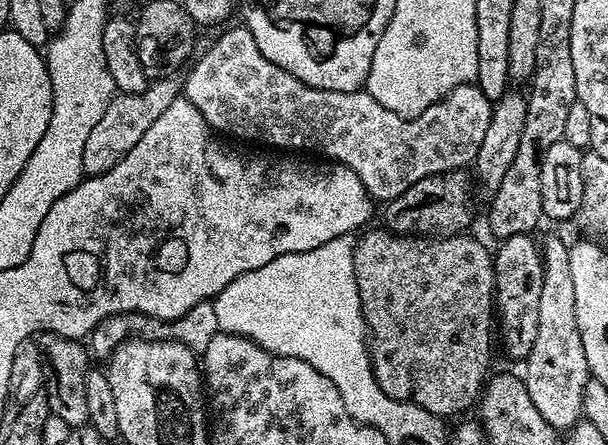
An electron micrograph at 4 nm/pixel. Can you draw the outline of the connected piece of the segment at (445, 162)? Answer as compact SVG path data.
M247 27L239 28L225 28L225 33L201 55L196 66L195 63L191 66L193 69L188 78L182 81L183 96L202 111L202 119L206 119L217 134L241 137L244 141L261 141L264 144L261 146L275 147L280 151L303 151L350 167L350 171L362 179L362 187L366 187L376 203L393 201L414 187L418 179L452 173L475 162L478 147L482 147L482 139L486 136L486 127L490 127L493 107L493 102L482 95L479 85L469 83L454 87L441 101L435 101L417 117L403 117L394 111L386 111L386 107L382 107L382 103L364 89L326 91L310 87L302 83L302 79L294 79L290 71L282 71L282 67L270 63L270 59L258 51L258 43L254 43L254 35L250 35Z

